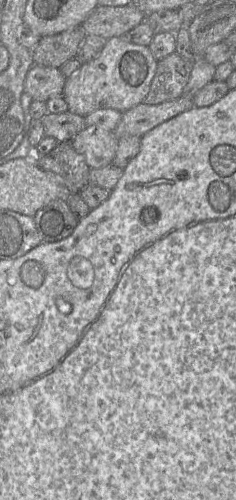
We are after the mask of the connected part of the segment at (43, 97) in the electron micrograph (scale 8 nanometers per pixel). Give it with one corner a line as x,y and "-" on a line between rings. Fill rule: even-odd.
33,64
32,67
27,72
24,81
24,92
28,93
32,100
39,100
46,102
52,97
57,97
62,95
66,78
60,72
58,68
45,67
37,64

